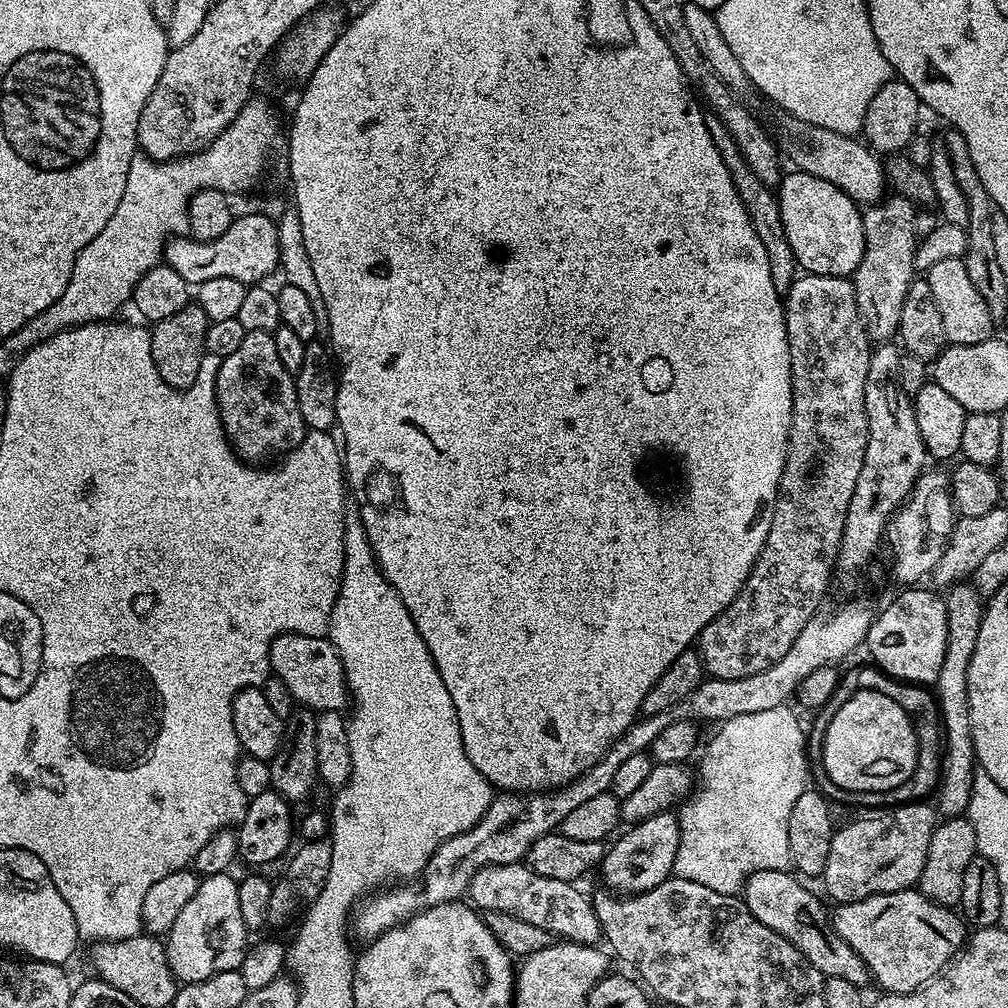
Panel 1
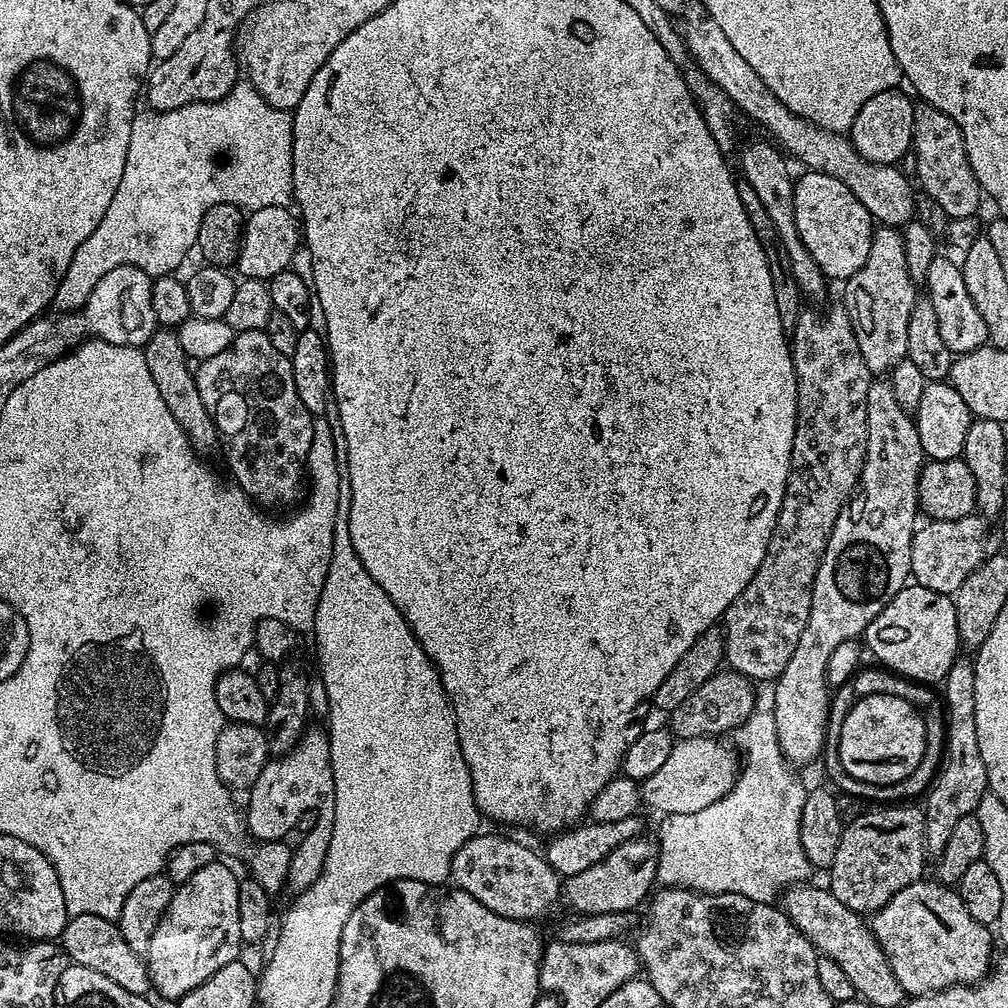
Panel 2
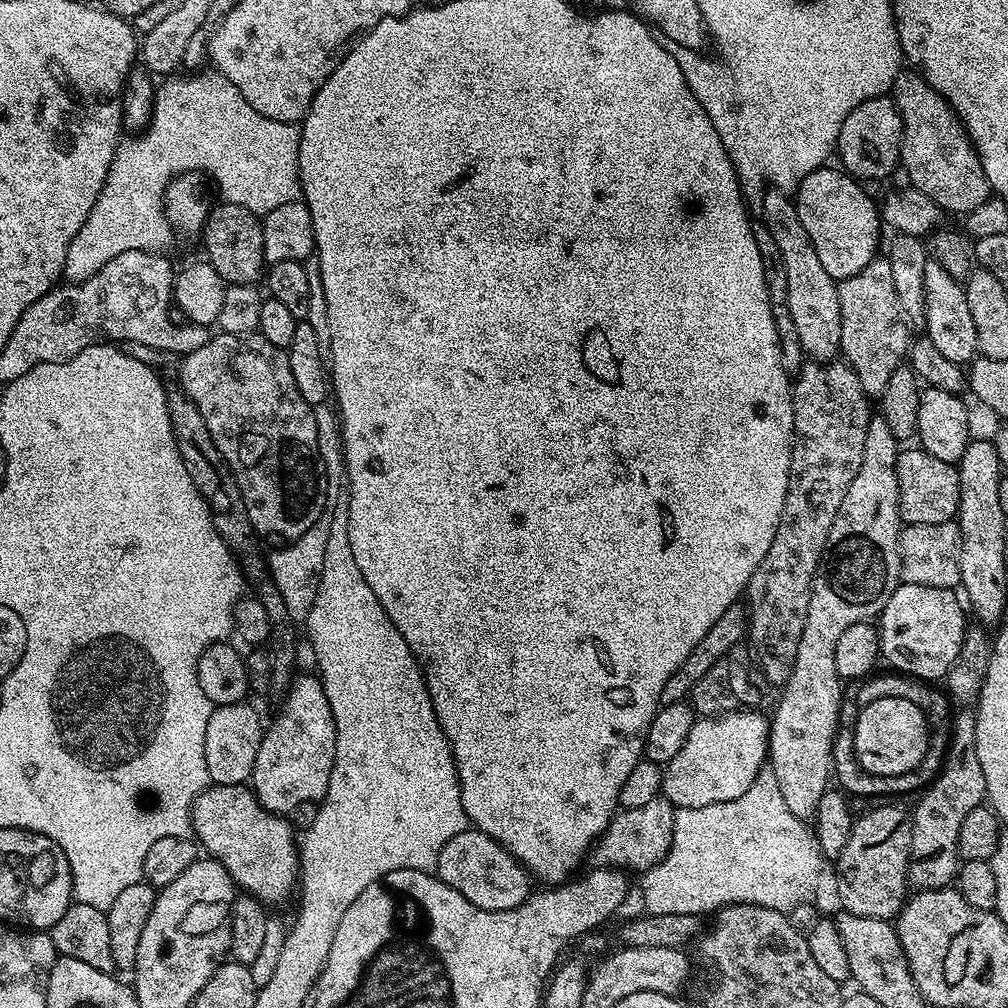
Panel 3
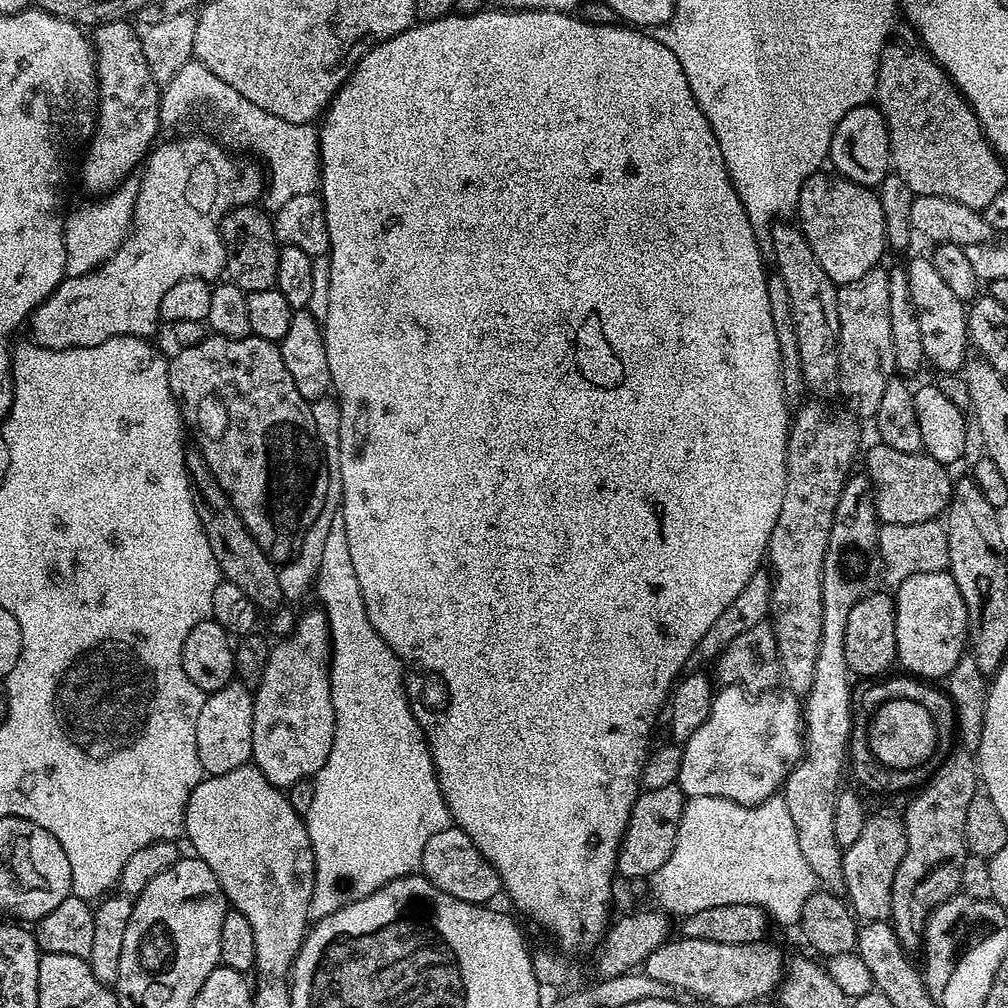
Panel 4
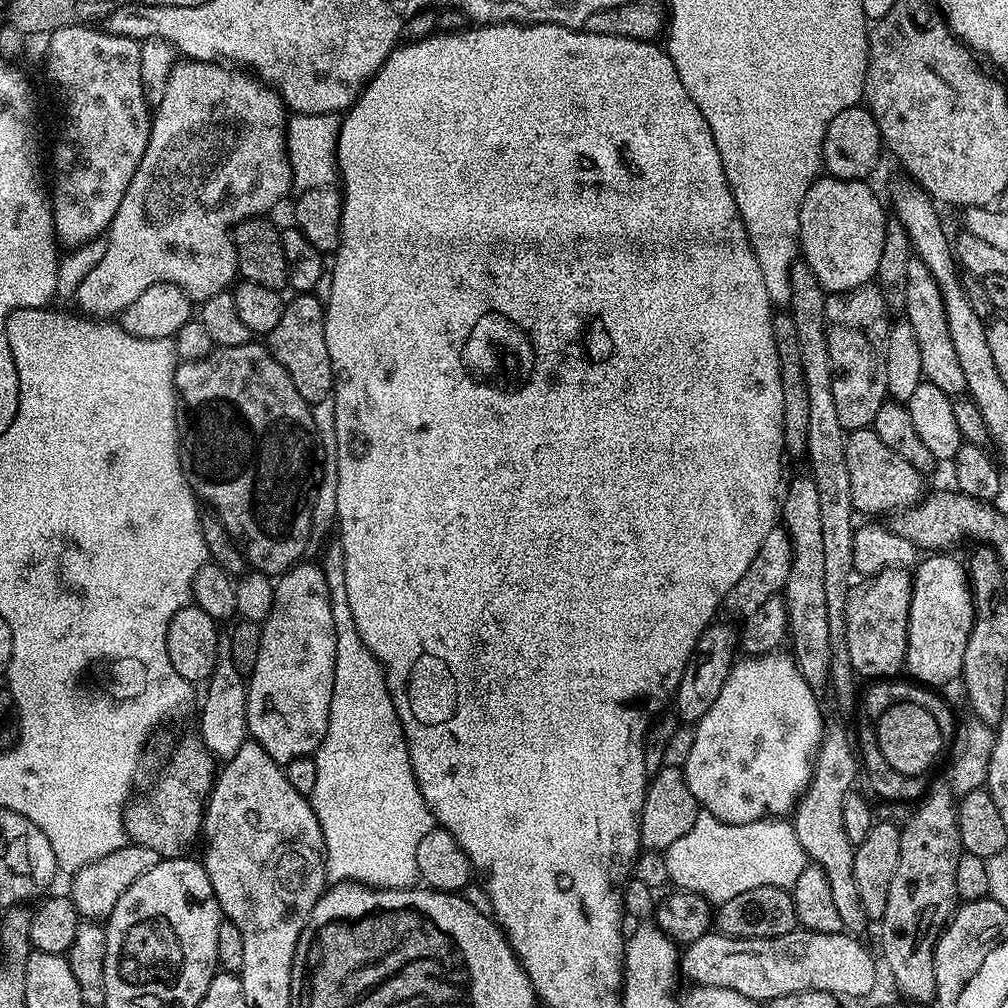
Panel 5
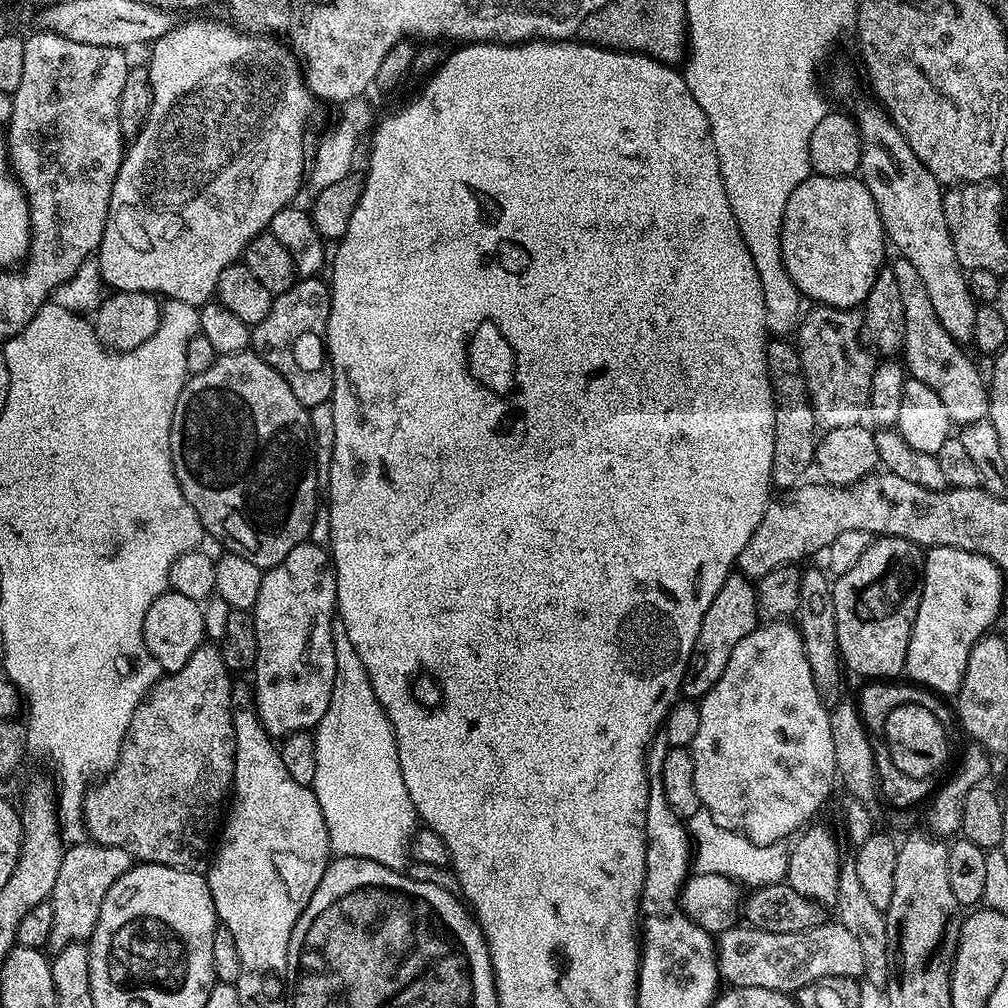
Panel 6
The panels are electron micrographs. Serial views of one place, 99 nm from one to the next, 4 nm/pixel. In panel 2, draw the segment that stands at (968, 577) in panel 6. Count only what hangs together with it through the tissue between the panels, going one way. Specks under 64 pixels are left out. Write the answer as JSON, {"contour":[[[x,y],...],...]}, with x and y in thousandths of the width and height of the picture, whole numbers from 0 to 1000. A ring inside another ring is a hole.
{"contour":[[[902,578],[865,614],[855,635],[878,664],[918,681],[932,680],[954,643],[945,592]]]}

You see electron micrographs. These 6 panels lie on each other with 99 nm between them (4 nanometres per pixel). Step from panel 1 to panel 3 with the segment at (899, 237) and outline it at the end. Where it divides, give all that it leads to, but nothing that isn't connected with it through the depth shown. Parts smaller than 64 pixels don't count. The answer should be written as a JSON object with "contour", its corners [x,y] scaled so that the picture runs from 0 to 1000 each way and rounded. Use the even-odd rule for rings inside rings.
{"contour":[[[882,258],[863,259],[851,272],[832,279],[830,288],[834,301],[833,349],[847,371],[851,371],[855,387],[862,395],[872,395],[879,387],[879,379],[883,379],[883,371],[898,360],[903,342],[903,326],[893,310],[891,292],[887,292]]]}

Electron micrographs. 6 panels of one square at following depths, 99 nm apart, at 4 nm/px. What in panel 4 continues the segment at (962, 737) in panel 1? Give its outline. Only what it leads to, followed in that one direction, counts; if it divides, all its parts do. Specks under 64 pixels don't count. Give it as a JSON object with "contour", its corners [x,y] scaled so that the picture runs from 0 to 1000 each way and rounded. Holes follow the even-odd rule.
{"contour":[[[951,745],[941,747],[925,773],[905,790],[910,789],[895,806],[899,847],[895,847],[891,867],[887,867],[883,916],[899,942],[916,938],[917,920],[925,904],[952,885],[954,855],[962,848],[956,820],[962,794],[970,787],[970,755],[963,745]]]}

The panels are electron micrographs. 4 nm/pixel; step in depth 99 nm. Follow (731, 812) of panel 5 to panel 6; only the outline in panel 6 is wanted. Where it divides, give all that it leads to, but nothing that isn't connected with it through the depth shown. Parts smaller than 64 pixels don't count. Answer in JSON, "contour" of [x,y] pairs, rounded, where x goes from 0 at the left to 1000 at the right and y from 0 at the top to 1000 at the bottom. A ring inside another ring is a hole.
{"contour":[[[755,618],[747,627],[740,629],[740,633],[732,637],[732,641],[728,641],[728,649],[724,649],[724,657],[720,657],[720,665],[716,665],[716,673],[712,673],[710,680],[693,695],[694,719],[692,728],[688,728],[688,736],[685,739],[688,756],[688,780],[692,784],[692,792],[695,799],[706,807],[708,815],[712,815],[712,819],[722,821],[726,825],[734,825],[749,837],[772,837],[781,834],[781,829],[789,830],[806,813],[805,810],[816,800],[817,793],[824,786],[825,774],[827,778],[830,773],[827,735],[823,726],[823,702],[817,697],[819,697],[818,691],[810,684],[808,669],[804,665],[804,657],[800,653],[794,625],[789,618]]]}

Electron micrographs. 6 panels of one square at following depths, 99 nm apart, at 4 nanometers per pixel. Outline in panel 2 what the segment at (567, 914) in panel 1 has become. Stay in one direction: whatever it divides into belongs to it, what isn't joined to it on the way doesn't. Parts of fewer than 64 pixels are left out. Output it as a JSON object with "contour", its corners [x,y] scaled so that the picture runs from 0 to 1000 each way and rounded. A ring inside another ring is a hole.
{"contour":[[[480,828],[467,829],[450,847],[447,872],[451,880],[498,911],[528,915],[531,909],[546,904],[558,889],[556,866],[548,862],[535,844],[500,829]]]}

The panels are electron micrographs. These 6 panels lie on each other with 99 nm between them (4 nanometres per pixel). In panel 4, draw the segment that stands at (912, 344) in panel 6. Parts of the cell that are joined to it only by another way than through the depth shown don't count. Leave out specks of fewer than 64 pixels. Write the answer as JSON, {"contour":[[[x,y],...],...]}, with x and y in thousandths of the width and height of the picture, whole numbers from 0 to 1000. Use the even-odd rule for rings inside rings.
{"contour":[[[920,253],[907,255],[899,262],[899,269],[903,280],[903,296],[911,308],[918,358],[922,362],[926,361],[930,370],[951,370],[962,353],[958,302],[938,284],[938,277],[928,268]]]}

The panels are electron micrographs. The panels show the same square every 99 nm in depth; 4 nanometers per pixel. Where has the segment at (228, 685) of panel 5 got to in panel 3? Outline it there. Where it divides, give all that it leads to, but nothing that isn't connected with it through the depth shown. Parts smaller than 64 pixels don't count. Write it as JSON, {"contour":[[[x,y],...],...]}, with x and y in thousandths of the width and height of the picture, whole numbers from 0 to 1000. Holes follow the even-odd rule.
{"contour":[[[246,696],[217,699],[204,718],[203,749],[206,773],[216,779],[243,779],[250,770],[252,755],[259,740],[262,715]]]}

